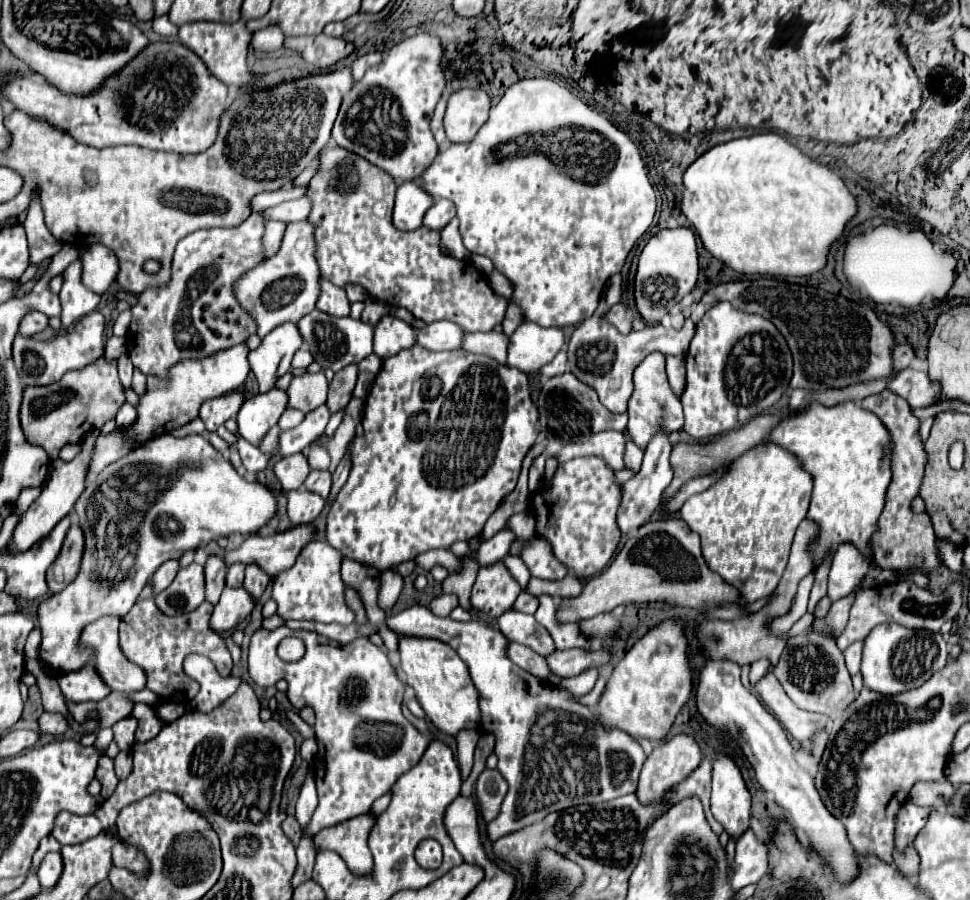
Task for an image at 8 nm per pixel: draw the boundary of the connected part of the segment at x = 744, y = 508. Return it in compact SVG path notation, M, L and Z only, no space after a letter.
M765 442L737 458L727 474L715 480L709 490L691 496L681 506L681 518L701 536L701 550L709 568L717 572L725 582L735 586L747 598L747 602L755 602L777 588L789 560L795 530L809 508L813 492L811 478L813 476L801 466L795 454L791 454L783 446L777 446L775 442Z

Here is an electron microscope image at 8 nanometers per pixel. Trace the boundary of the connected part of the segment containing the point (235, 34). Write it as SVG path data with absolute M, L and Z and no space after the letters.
M197 20L197 22L187 22L185 26L179 28L179 42L187 44L195 54L199 54L201 60L209 66L209 72L213 76L233 86L243 86L253 80L253 74L247 70L247 64L245 64L249 40L251 40L251 32L247 32L243 20L235 24Z

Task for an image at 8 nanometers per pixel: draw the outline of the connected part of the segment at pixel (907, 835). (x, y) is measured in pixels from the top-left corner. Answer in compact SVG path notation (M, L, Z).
M909 802L901 806L901 810L897 812L897 822L895 822L895 848L899 852L905 852L905 848L913 842L917 832L925 826L929 812L931 808L921 808Z

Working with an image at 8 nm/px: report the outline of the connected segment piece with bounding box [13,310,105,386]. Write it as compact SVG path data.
M95 310L81 320L83 322L75 324L69 332L61 334L57 340L51 340L51 342L37 342L37 340L25 338L21 334L15 336L13 360L17 366L19 378L25 386L49 386L53 382L59 382L65 376L65 372L81 370L89 362L95 362L97 358L103 356L103 346L105 346L105 336L103 336L105 318L103 318L103 314Z

